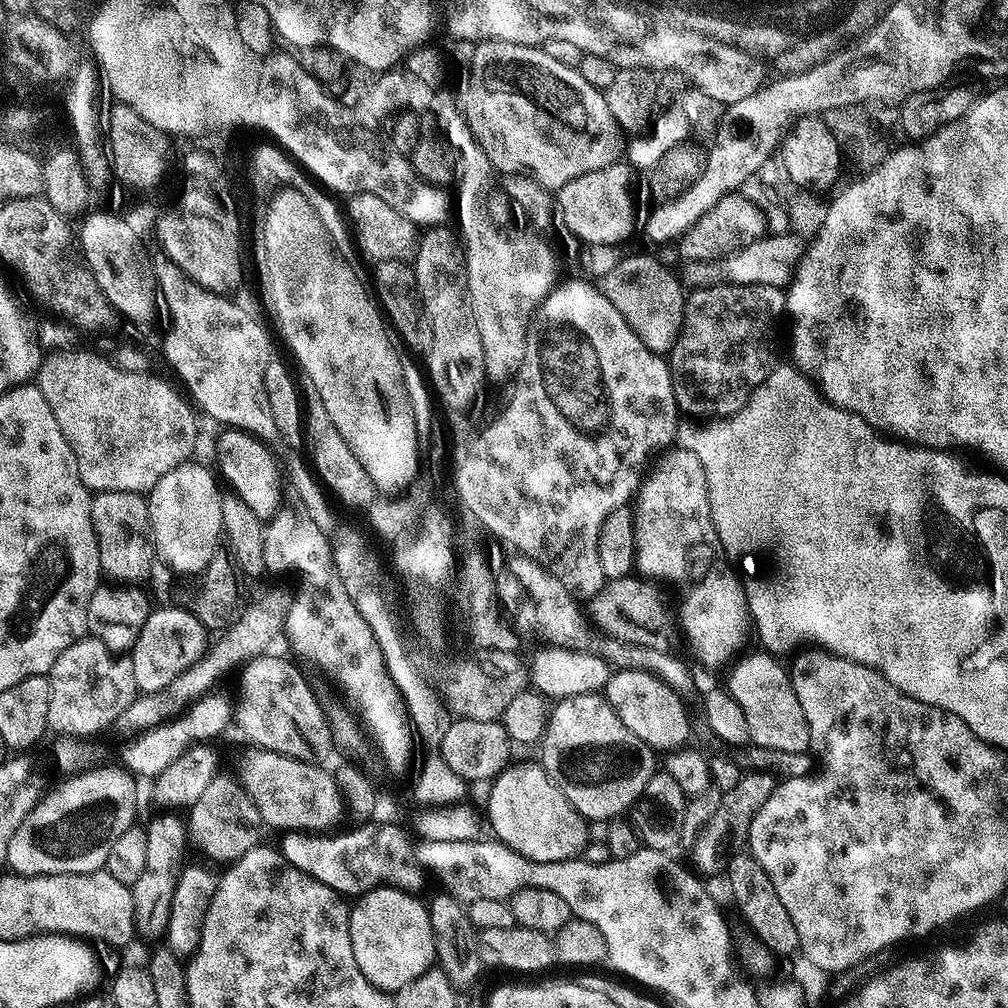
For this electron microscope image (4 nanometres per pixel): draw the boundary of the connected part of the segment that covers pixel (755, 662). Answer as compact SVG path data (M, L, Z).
M755 651L741 655L727 669L728 684L726 683L726 690L734 702L738 702L742 714L746 714L751 743L755 747L770 750L809 751L810 730L806 726L806 714L802 714L802 706L798 703L798 694L794 694L789 669L785 665L783 668L781 661L771 652Z

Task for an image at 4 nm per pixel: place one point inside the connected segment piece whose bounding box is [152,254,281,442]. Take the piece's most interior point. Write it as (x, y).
(213, 346)

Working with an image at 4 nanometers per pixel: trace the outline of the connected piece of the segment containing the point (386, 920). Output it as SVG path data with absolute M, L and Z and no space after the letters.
M379 887L359 897L348 913L350 946L354 946L358 968L375 988L389 994L400 992L402 986L414 982L437 963L428 909L420 898L401 888Z

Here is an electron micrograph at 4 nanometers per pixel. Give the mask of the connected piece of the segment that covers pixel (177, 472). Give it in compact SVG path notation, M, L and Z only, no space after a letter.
M185 462L171 468L162 478L158 478L158 482L146 496L148 531L155 555L159 563L161 560L166 567L173 568L176 572L184 572L180 574L195 574L202 571L212 561L212 557L217 555L216 543L222 540L222 502L220 501L222 490L216 486L217 477L214 474L212 477L206 465L192 463Z

